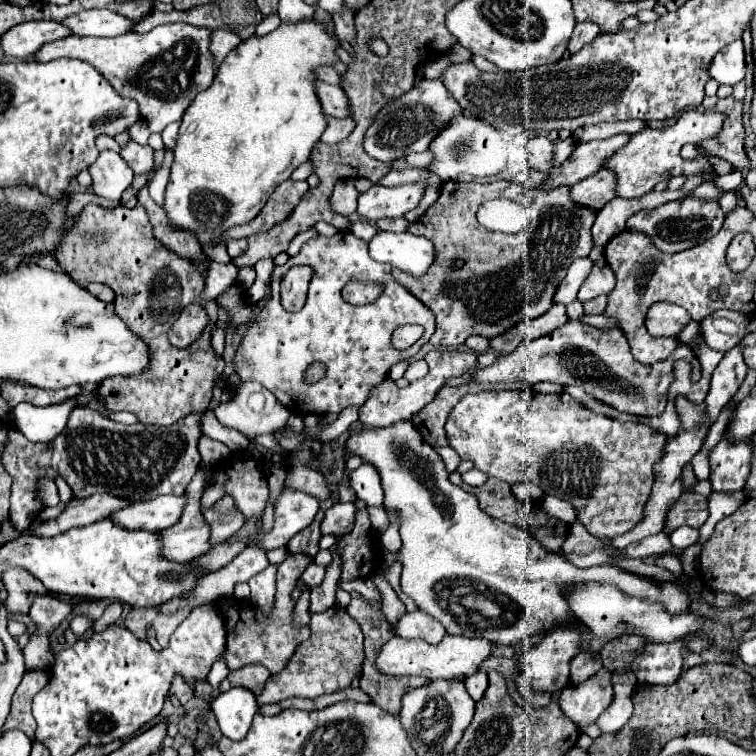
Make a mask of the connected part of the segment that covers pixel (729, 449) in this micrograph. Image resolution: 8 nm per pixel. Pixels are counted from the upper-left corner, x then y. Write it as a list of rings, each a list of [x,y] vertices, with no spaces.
[[[722,439],[708,455],[710,463],[710,483],[714,493],[734,493],[742,491],[748,477],[748,459],[750,459],[750,439],[744,443],[732,445],[728,439]]]

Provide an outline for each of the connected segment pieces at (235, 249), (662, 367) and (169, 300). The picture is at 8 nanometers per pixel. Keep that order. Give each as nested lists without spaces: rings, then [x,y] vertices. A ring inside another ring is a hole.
[[[230,239],[228,241],[228,255],[230,255],[230,259],[236,259],[238,255],[242,255],[242,253],[246,253],[246,249],[248,249],[248,243],[246,243],[246,239]]]
[[[568,321],[536,341],[520,343],[512,353],[500,355],[490,367],[480,369],[472,381],[514,383],[532,379],[532,383],[552,381],[558,385],[580,385],[584,387],[584,391],[588,391],[588,395],[600,399],[602,403],[608,403],[622,413],[656,417],[666,407],[666,391],[674,381],[672,365],[676,359],[690,361],[692,381],[700,379],[700,363],[696,363],[694,351],[684,343],[680,343],[676,351],[672,351],[672,355],[664,361],[658,361],[656,365],[642,365],[632,359],[632,353],[628,351],[628,341],[624,339],[624,333],[620,329],[598,329],[580,321]]]
[[[96,203],[86,205],[84,211],[80,213],[80,219],[76,219],[74,225],[66,231],[64,239],[60,239],[60,243],[56,247],[56,261],[84,289],[88,287],[88,283],[108,285],[116,295],[118,315],[126,321],[128,329],[132,333],[136,333],[148,345],[148,351],[150,351],[148,371],[144,371],[140,375],[128,375],[128,377],[116,375],[116,377],[104,379],[96,387],[94,399],[88,403],[90,409],[94,409],[94,411],[106,409],[110,413],[132,411],[132,413],[136,413],[138,421],[148,423],[148,425],[172,425],[178,419],[182,419],[184,415],[200,413],[200,411],[208,409],[214,381],[224,371],[224,361],[214,355],[214,349],[210,345],[210,337],[212,337],[210,329],[216,321],[208,321],[202,335],[192,345],[188,345],[184,349],[178,349],[168,341],[168,331],[170,331],[172,323],[178,319],[180,311],[186,305],[200,301],[200,295],[204,289],[204,277],[200,275],[200,271],[196,271],[196,267],[192,267],[192,263],[188,263],[186,259],[180,259],[178,255],[172,255],[170,251],[164,251],[160,247],[160,243],[156,243],[156,239],[152,235],[152,225],[148,223],[148,215],[146,215],[144,207],[136,205],[134,209],[126,209],[124,205],[120,205],[114,209],[104,209]]]

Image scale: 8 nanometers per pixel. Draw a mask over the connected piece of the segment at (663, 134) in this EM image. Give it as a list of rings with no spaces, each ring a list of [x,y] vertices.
[[[684,111],[680,119],[672,127],[664,129],[642,129],[630,137],[630,141],[616,151],[616,155],[608,157],[604,161],[604,169],[612,171],[616,175],[616,197],[624,199],[634,199],[650,193],[654,185],[666,177],[678,177],[678,175],[696,175],[702,173],[704,169],[710,167],[708,163],[708,153],[700,151],[700,157],[692,161],[684,161],[680,157],[680,149],[684,143],[694,143],[700,147],[700,143],[708,137],[714,137],[720,133],[724,115],[716,111]]]

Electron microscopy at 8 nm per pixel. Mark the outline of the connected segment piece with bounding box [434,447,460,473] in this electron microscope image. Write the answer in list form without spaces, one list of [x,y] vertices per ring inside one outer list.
[[[434,447],[436,451],[438,451],[438,455],[440,455],[440,459],[444,461],[444,465],[446,465],[446,471],[448,473],[452,473],[458,465],[460,465],[460,457],[456,455],[456,451],[452,451],[450,447]]]

